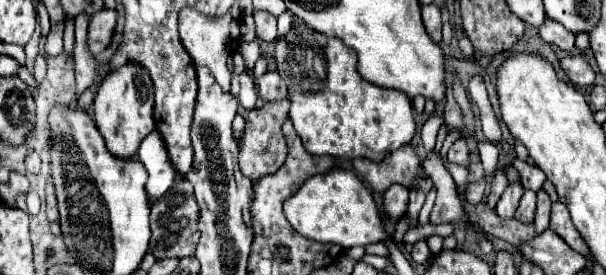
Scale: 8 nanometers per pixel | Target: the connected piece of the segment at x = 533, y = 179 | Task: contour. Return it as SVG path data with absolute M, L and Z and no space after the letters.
M515 159L513 165L517 167L517 171L519 171L519 175L521 175L521 185L523 185L525 189L539 191L539 189L543 187L545 175L543 175L543 171L541 171L539 167L533 167L533 165L529 165L529 163L525 163L525 161L519 161L519 159Z

